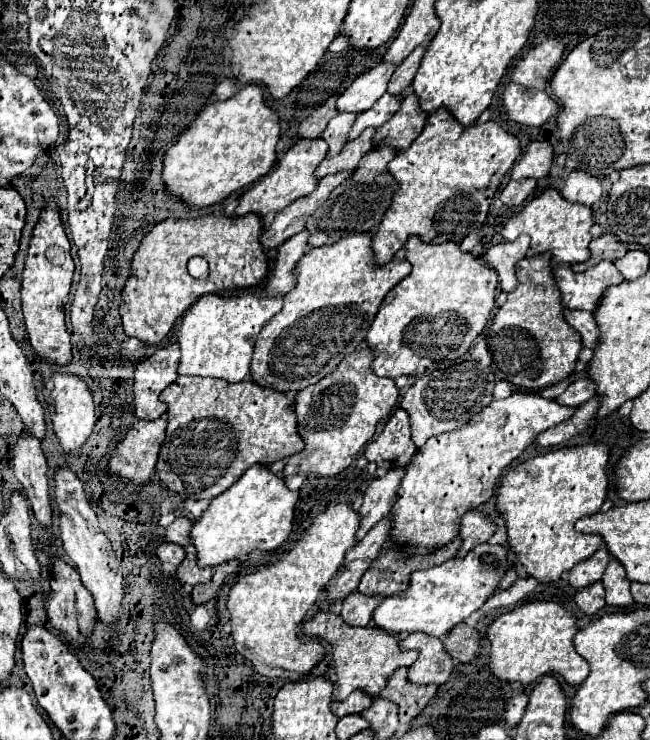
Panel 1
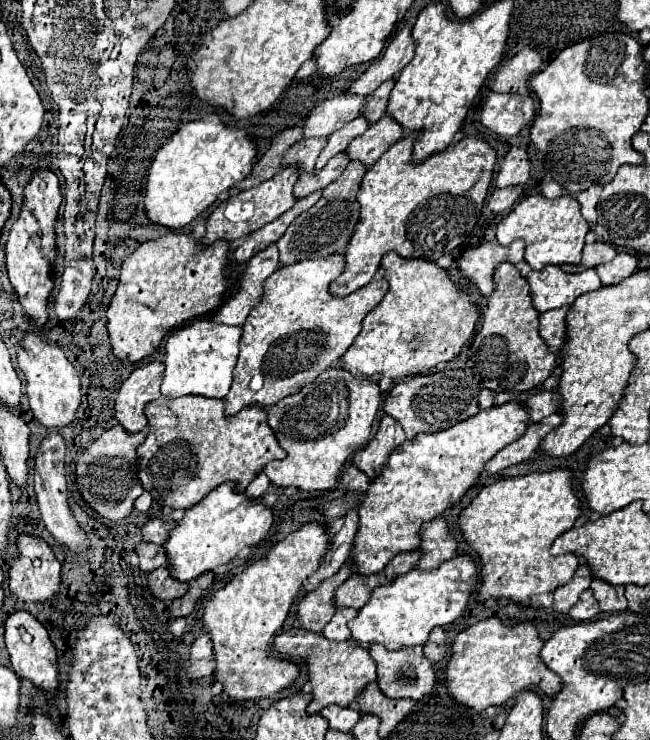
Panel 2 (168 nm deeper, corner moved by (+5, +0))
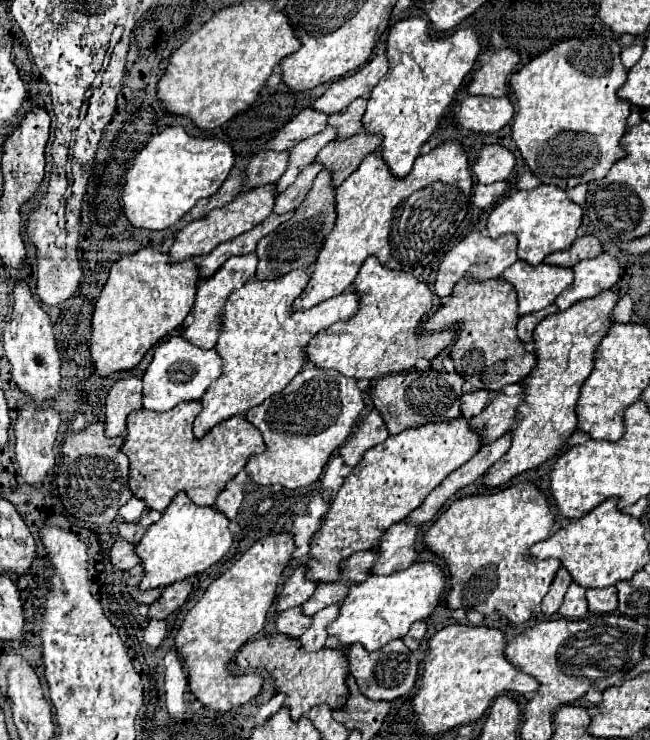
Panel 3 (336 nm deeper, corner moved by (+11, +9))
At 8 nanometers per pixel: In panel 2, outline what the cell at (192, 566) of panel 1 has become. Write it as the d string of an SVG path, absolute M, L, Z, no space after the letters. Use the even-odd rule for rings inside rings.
M160 567L148 575L148 589L160 601L172 601L176 597L182 597L188 589L188 583L178 583L174 579L170 581L168 575L168 567Z

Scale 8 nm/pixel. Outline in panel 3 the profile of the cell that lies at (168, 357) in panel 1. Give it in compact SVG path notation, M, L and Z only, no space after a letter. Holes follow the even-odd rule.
M134 374L114 382L106 396L106 432L108 436L122 436L126 432L126 418L132 410L142 406L142 376Z

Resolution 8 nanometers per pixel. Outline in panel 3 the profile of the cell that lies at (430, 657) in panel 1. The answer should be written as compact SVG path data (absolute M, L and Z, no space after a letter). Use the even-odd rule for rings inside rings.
M400 638L388 642L384 648L374 652L368 652L362 644L352 644L352 648L348 650L348 660L350 660L352 676L356 678L362 694L370 700L394 700L412 692L412 688L416 686L420 662L414 656L414 652L410 652L404 646Z

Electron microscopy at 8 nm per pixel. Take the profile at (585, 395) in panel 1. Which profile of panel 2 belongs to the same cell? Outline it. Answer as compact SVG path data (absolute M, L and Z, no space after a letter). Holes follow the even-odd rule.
M540 391L540 393L528 395L522 401L522 405L528 411L530 423L538 423L544 417L548 417L548 415L552 415L552 413L558 411L558 401L560 401L558 393L554 393L554 391Z

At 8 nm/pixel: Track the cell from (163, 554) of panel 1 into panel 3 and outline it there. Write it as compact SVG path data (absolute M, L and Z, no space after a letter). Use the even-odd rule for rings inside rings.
M118 540L112 546L112 564L118 570L132 570L134 566L140 564L140 556L136 554L134 544L126 542L126 540Z

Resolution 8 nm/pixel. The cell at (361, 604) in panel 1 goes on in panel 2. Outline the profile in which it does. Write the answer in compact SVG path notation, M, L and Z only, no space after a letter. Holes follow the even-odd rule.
M350 607L338 609L338 611L334 613L334 617L330 619L330 623L322 629L322 635L324 635L326 639L330 639L330 641L346 641L346 639L350 639L348 621L354 619L356 613L358 613L358 611L356 611L356 609L350 609Z

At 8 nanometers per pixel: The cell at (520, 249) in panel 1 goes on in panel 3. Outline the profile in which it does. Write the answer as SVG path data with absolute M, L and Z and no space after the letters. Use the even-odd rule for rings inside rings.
M472 232L444 256L440 270L438 270L438 280L434 282L434 292L440 298L448 298L452 294L456 282L462 278L474 278L474 280L498 278L498 276L502 276L502 272L508 266L512 266L512 262L518 260L516 252L518 252L518 240L512 234L504 234L500 238L490 238L482 232Z

